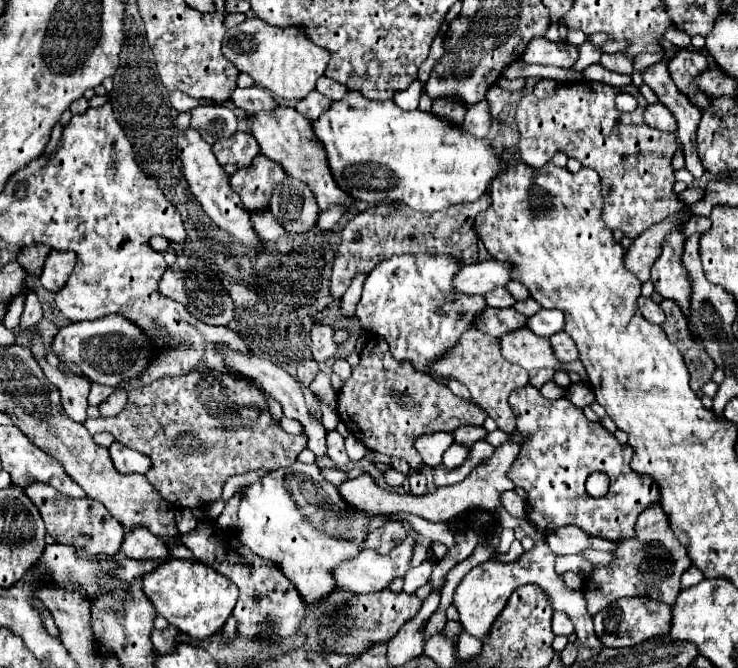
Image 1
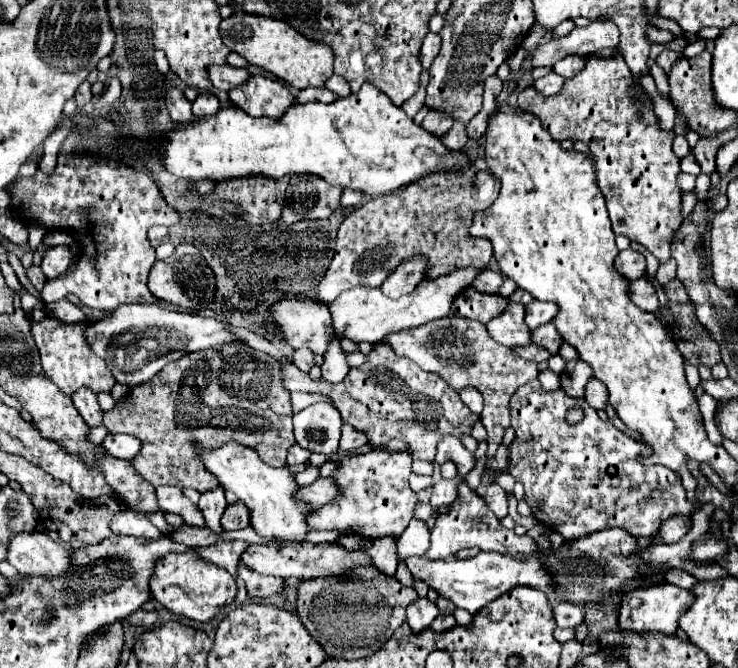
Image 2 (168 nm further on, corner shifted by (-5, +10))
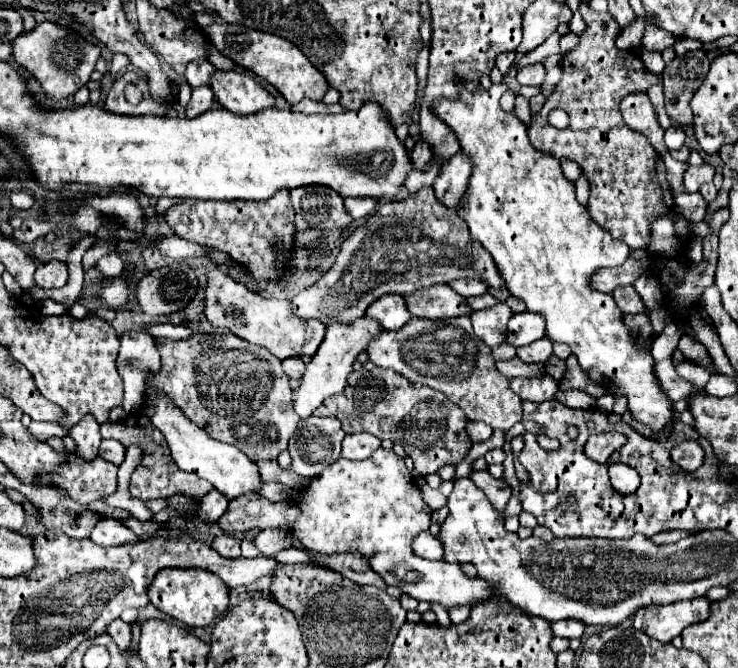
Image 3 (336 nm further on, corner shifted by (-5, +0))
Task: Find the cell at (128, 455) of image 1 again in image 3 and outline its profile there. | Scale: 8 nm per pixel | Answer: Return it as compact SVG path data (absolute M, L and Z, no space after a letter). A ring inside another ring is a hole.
M101 440L99 456L115 466L119 466L125 460L125 446L117 440Z

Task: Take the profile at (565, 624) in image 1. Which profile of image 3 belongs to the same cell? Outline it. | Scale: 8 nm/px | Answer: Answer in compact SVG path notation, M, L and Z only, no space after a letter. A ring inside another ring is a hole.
M559 620L559 622L553 622L551 628L553 628L555 636L573 640L573 638L581 638L583 636L585 624L583 622L575 622L575 620Z

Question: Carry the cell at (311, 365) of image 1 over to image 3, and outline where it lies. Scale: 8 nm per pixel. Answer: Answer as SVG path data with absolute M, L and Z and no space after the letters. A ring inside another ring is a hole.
M285 358L283 360L283 372L289 378L301 378L305 372L305 362L301 358Z

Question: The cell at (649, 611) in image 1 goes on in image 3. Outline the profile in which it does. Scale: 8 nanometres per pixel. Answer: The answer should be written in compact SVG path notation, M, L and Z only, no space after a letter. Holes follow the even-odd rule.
M697 598L691 602L673 602L667 606L639 608L633 618L633 628L643 630L659 642L671 642L685 626L705 622L711 612L711 600Z

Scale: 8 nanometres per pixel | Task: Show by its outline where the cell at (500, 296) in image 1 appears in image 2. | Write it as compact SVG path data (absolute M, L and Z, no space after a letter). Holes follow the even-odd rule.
M483 270L475 282L473 282L473 288L477 288L479 292L489 292L489 294L497 294L499 288L503 284L503 276L497 274L497 272L491 272L491 270Z

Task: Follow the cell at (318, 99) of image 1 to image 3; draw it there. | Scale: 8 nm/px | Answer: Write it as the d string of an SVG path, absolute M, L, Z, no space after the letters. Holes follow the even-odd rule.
M301 100L299 104L291 106L293 112L303 112L303 114L337 114L337 112L343 112L345 108L341 104L323 104L323 102L313 102L313 100Z

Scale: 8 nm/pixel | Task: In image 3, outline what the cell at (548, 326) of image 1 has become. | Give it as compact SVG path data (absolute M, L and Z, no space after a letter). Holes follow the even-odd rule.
M521 312L513 314L507 322L507 344L527 346L545 336L545 318L541 314Z

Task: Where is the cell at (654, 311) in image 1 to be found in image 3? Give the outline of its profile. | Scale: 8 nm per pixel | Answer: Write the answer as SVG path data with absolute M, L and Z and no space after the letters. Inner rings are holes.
M617 286L611 292L611 296L613 296L613 300L621 312L631 312L631 314L645 312L645 306L643 306L643 302L641 302L641 298L633 286Z

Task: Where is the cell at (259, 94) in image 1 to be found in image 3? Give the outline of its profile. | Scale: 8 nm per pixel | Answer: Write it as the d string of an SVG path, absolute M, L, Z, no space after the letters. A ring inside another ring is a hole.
M195 60L195 62L189 62L189 64L187 64L185 80L189 82L191 88L209 86L209 78L211 78L213 72L215 72L215 68L213 68L207 60L203 60L201 64L199 64L199 60Z

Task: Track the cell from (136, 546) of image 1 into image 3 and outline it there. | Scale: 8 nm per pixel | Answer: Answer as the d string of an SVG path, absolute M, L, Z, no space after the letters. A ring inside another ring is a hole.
M115 518L99 520L89 538L99 546L121 546L121 544L133 544L139 540L131 528L127 528Z

